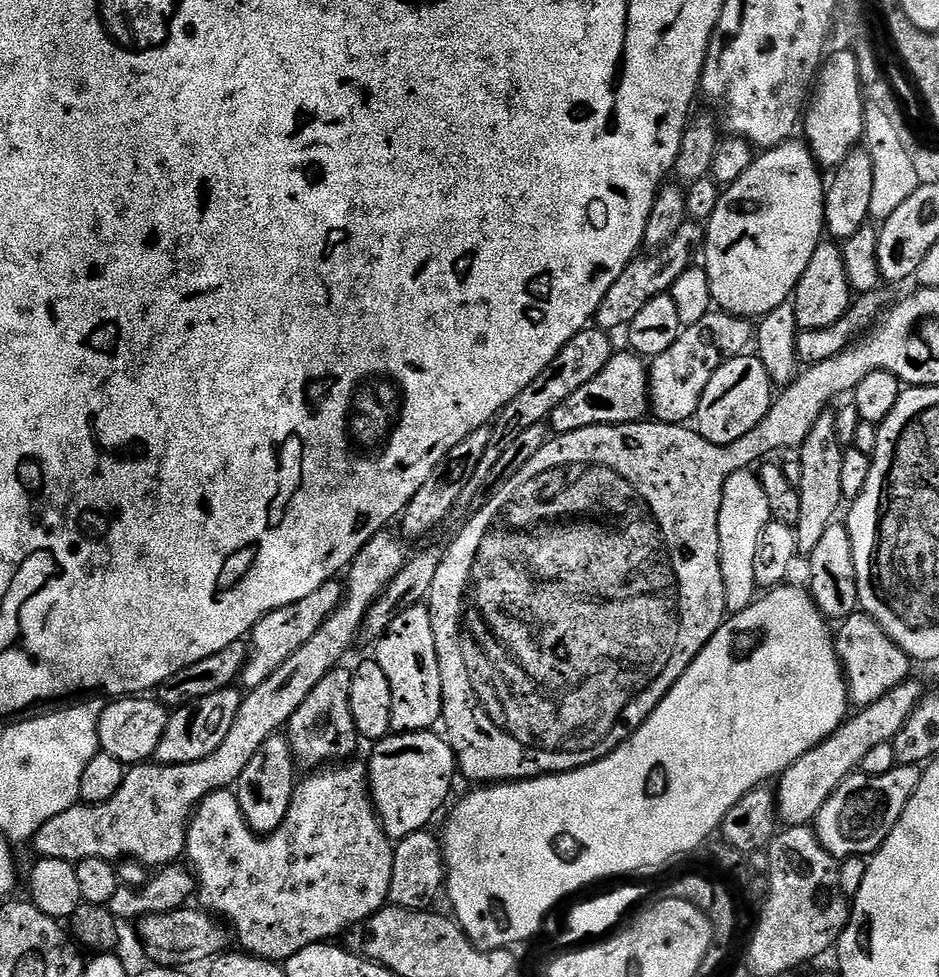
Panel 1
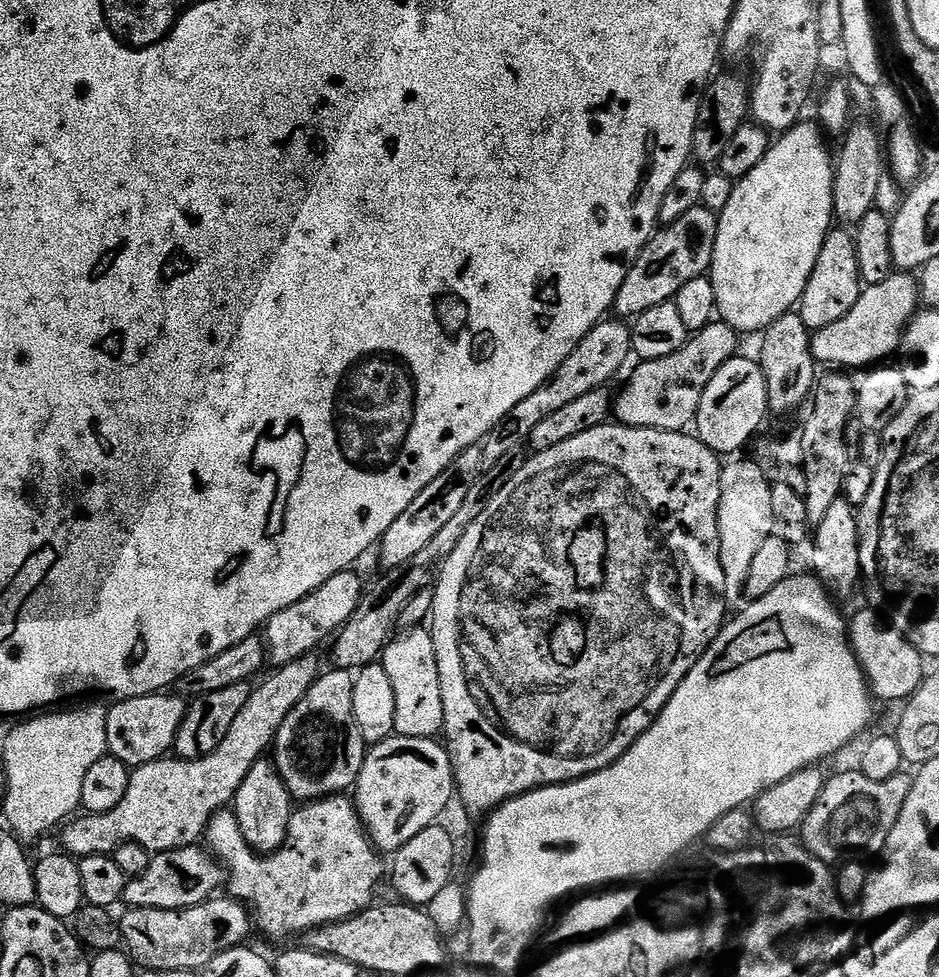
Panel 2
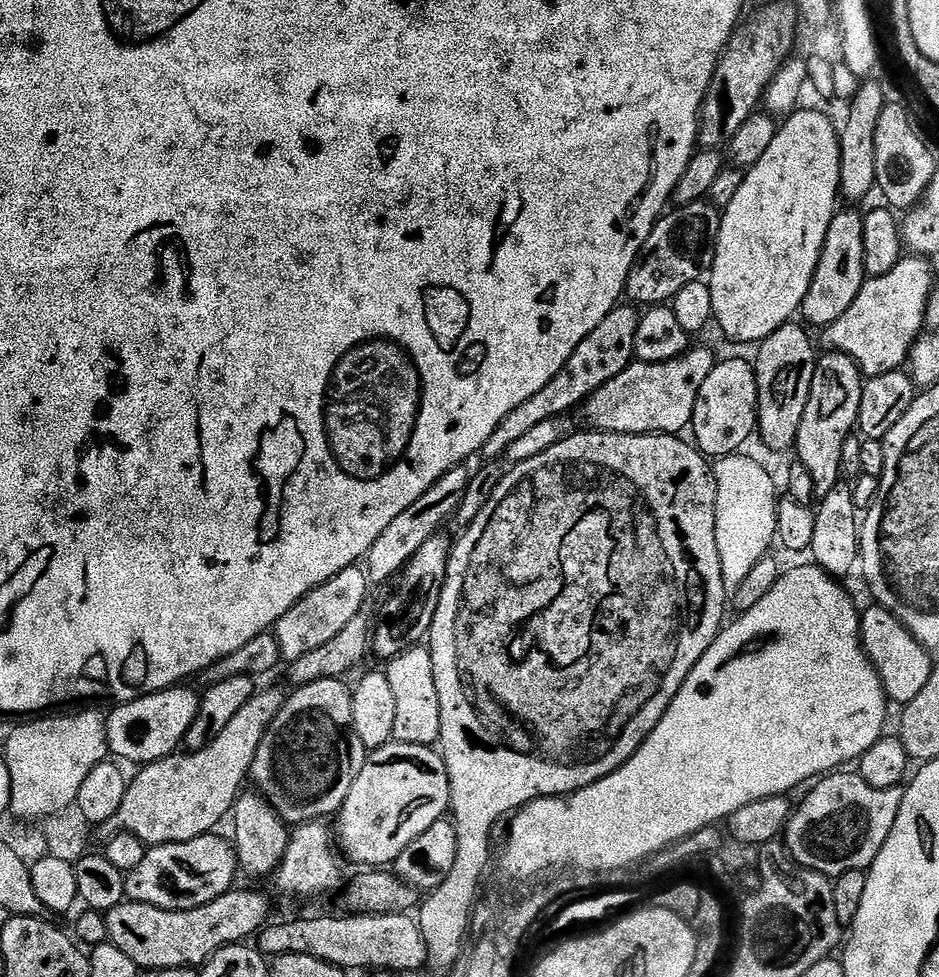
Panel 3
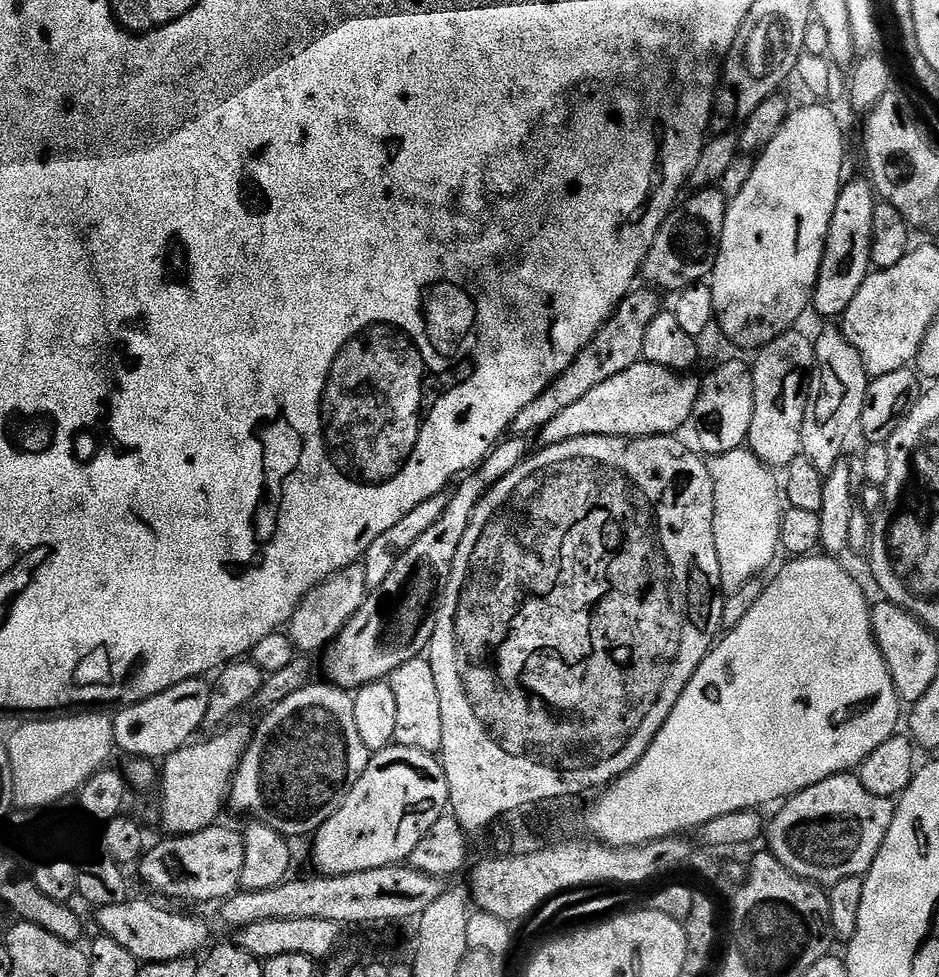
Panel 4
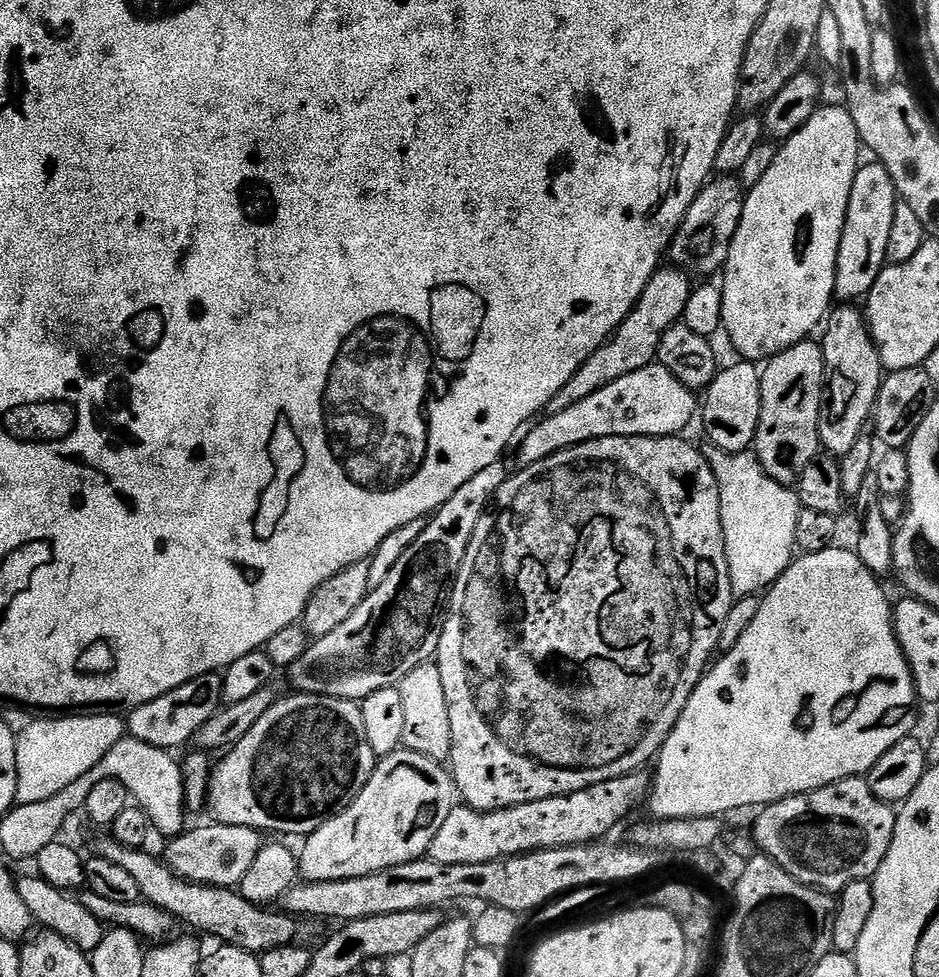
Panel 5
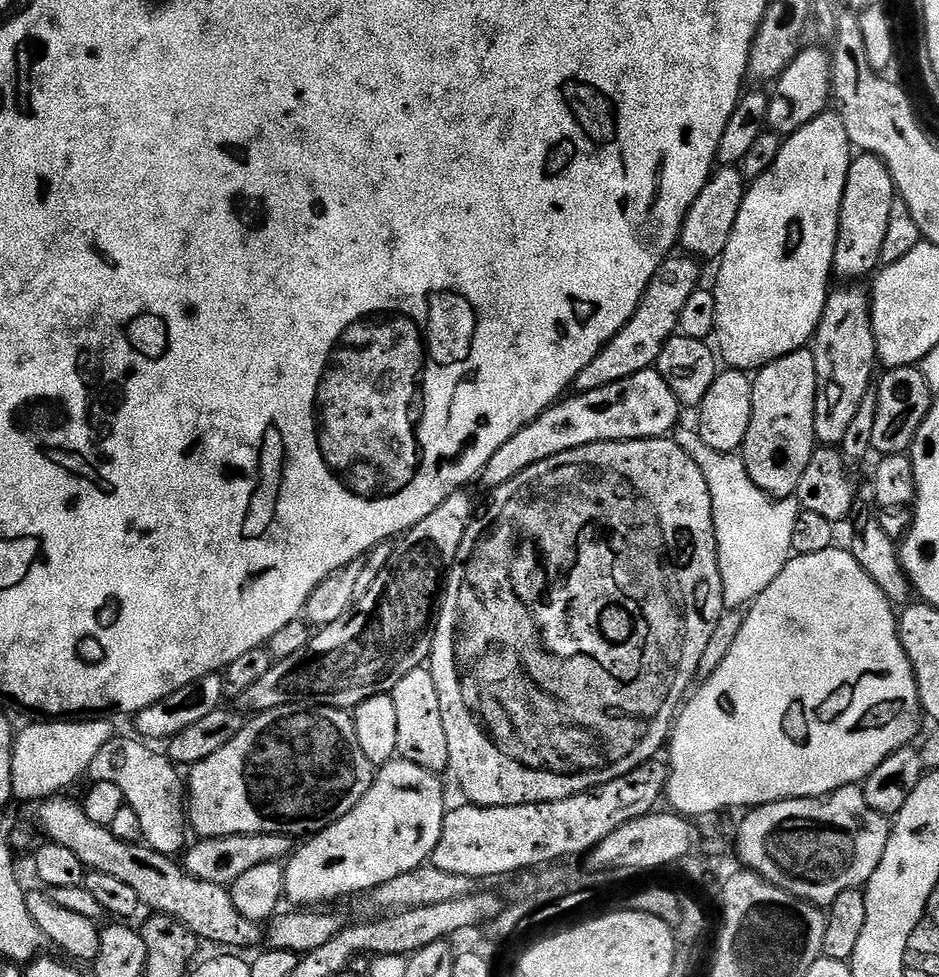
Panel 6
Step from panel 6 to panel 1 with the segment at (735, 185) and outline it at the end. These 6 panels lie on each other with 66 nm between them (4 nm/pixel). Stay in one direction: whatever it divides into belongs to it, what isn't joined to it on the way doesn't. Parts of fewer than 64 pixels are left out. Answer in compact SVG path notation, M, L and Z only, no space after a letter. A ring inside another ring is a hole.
M689 222L682 226L682 230L678 230L678 234L674 234L674 238L670 238L670 242L666 242L666 246L662 246L651 254L644 254L648 256L641 255L631 260L626 270L622 270L622 278L618 278L618 282L614 282L610 290L606 290L606 298L602 298L602 306L598 306L596 311L595 323L604 330L623 329L634 318L634 314L638 314L645 308L650 298L671 293L674 282L678 282L679 276L687 268L693 267L692 247L695 244L697 247L701 240L701 225Z

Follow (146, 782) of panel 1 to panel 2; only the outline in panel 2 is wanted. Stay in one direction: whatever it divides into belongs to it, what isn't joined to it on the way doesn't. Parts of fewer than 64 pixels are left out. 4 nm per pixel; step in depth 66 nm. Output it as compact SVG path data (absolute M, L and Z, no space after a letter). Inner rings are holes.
M309 654L269 671L253 687L226 738L210 754L197 760L165 758L135 769L122 802L114 810L106 810L106 814L80 814L63 827L63 851L73 858L83 858L110 854L126 842L138 842L153 854L193 847L199 841L196 839L207 833L214 814L225 811L235 801L238 786L246 782L246 774L271 749L278 726L286 722L286 714L306 698L310 686L322 675L318 657Z

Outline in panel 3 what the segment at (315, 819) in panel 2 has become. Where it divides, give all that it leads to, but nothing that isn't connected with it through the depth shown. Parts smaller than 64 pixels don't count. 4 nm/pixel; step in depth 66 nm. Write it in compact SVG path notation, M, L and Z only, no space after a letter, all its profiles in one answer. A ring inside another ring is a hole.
M315 820L299 825L288 837L288 849L284 861L274 873L274 881L288 896L301 896L312 900L315 896L328 896L331 892L339 893L345 887L344 860L338 847L337 837L327 828L324 820Z

